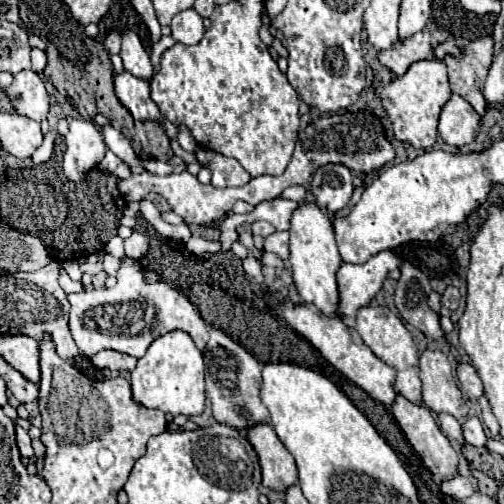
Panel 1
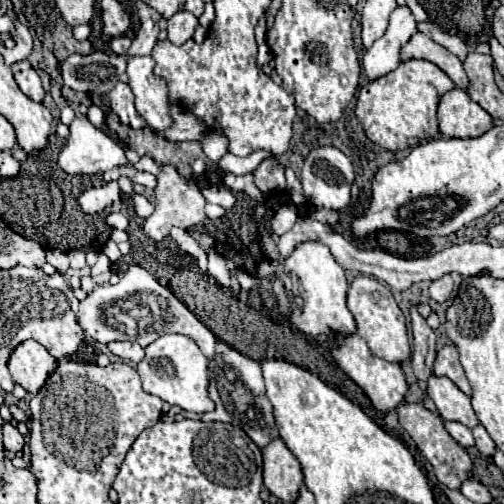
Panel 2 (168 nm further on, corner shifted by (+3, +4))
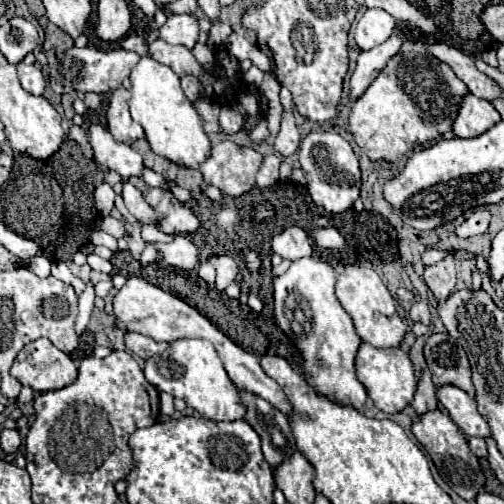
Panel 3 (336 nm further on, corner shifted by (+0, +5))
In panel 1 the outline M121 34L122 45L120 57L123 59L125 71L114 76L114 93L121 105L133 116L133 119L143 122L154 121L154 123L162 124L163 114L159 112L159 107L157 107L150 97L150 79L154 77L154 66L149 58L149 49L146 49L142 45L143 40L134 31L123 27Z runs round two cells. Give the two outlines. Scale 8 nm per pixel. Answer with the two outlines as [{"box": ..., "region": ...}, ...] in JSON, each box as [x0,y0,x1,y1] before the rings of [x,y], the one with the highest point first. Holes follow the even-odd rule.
[{"box":[120,27,154,80],"region":[[[123,27],[121,34],[120,57],[123,59],[124,69],[134,77],[150,80],[154,77],[154,66],[149,58],[149,49],[142,45],[143,40],[134,31]]]},{"box":[114,70,163,124],"region":[[[125,70],[114,76],[114,93],[133,119],[162,124],[163,114],[150,97],[150,80],[139,79]]]}]

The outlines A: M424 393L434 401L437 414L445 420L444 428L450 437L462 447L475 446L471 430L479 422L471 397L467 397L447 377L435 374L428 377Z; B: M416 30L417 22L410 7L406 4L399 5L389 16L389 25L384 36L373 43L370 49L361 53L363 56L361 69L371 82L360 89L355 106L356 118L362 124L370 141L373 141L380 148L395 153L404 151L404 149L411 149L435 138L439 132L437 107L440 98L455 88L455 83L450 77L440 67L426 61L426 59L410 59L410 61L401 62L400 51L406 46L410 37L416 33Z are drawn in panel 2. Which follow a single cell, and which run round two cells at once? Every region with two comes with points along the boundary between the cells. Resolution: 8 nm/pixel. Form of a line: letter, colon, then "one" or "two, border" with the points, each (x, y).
A: two, border (445, 421), (455, 420), (471, 429)
B: two, border (400, 61), (392, 70), (370, 80)

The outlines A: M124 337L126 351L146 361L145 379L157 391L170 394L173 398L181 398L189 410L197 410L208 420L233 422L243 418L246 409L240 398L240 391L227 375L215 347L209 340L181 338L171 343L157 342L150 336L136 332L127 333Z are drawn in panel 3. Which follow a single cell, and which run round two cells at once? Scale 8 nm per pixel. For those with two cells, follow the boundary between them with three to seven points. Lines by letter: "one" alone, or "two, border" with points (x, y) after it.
A: two, border (170, 343), (167, 349), (145, 360)

